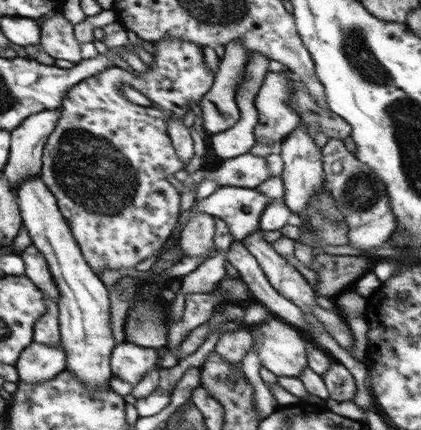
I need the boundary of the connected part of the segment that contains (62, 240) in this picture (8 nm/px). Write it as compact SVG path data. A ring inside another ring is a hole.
M29 176L17 188L16 196L23 225L32 244L44 255L59 290L57 306L62 349L66 353L65 370L83 384L101 388L110 382L110 360L117 346L110 325L110 288L104 285L86 262L68 221L60 212L56 197L41 177Z

